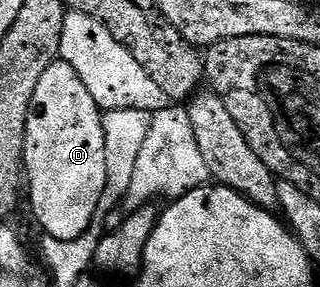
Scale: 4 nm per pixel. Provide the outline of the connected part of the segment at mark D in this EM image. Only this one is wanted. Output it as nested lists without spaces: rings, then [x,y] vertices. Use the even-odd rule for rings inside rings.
[[[60,60],[53,62],[39,76],[26,120],[24,173],[27,175],[27,194],[33,200],[33,214],[37,222],[55,242],[70,242],[91,224],[97,211],[103,188],[107,184],[107,152],[103,140],[103,111],[95,104],[87,84],[79,78],[71,64]]]

